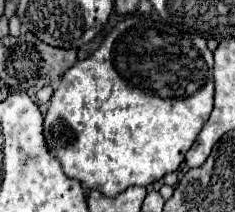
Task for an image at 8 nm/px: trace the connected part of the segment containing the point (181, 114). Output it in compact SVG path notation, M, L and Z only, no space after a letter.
M137 16L125 18L121 20L101 42L101 46L85 60L73 64L61 78L59 88L55 90L55 94L51 96L49 102L49 110L45 114L45 140L49 150L59 158L63 170L67 176L73 176L75 180L79 180L85 188L89 190L99 190L105 196L117 196L121 194L125 188L129 186L149 186L155 180L161 180L165 174L175 172L181 162L185 160L187 150L193 146L197 134L201 132L205 120L209 120L209 114L213 110L213 52L207 48L207 40L203 36L195 36L195 34L185 34L179 32L171 26L163 26L163 24L153 24L149 20L141 20Z

